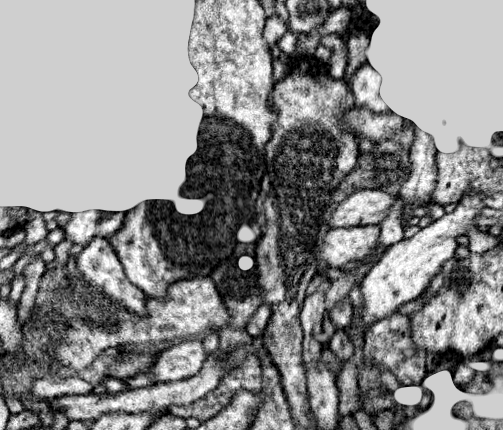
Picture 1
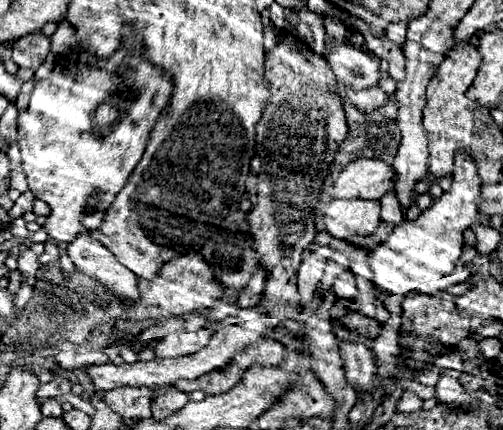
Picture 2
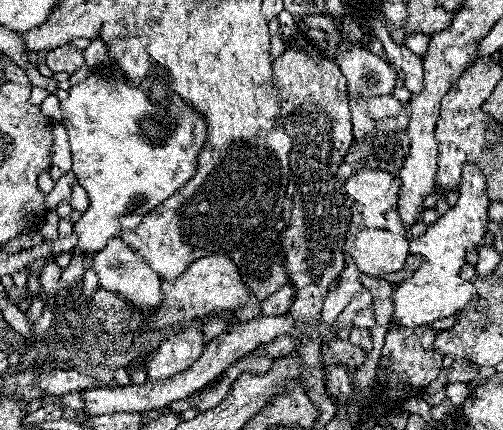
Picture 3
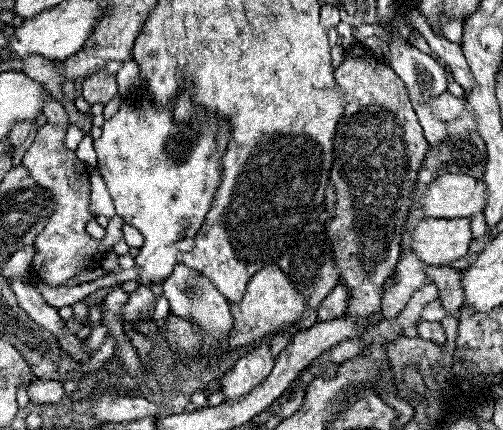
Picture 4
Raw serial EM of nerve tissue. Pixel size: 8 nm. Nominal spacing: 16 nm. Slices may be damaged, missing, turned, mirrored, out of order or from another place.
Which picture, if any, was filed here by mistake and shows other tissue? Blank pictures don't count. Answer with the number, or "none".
none

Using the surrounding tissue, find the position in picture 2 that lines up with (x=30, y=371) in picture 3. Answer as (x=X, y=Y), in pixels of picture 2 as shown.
(x=11, y=349)

